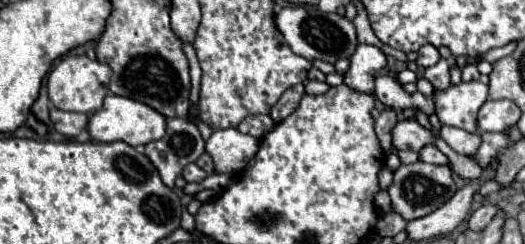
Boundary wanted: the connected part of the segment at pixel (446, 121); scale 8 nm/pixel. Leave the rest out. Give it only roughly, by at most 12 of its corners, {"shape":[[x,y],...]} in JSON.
{"shape":[[481,81],[435,93],[443,125],[477,133],[477,113],[489,87]]}

